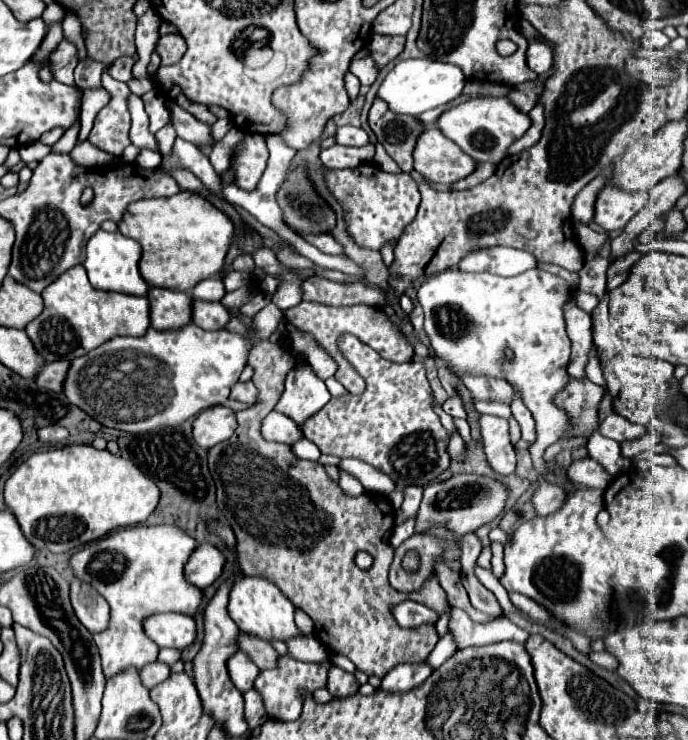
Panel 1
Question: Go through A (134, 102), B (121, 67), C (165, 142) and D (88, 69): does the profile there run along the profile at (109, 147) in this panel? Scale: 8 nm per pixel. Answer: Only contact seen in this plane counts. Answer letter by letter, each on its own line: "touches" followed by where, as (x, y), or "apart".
A: touches (130, 118)
B: touches (112, 77)
C: apart
D: touches (101, 74)

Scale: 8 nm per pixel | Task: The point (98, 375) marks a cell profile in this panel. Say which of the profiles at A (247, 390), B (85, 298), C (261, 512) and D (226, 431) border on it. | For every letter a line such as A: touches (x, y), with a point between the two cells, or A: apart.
A: touches (231, 388)
B: touches (109, 340)
C: touches (249, 352)
D: touches (210, 407)

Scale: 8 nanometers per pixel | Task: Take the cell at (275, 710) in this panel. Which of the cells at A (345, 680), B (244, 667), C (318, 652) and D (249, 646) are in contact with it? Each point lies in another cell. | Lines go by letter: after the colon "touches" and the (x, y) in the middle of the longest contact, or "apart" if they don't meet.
A: touches (327, 675)
B: touches (255, 678)
C: touches (306, 661)
D: touches (272, 668)

